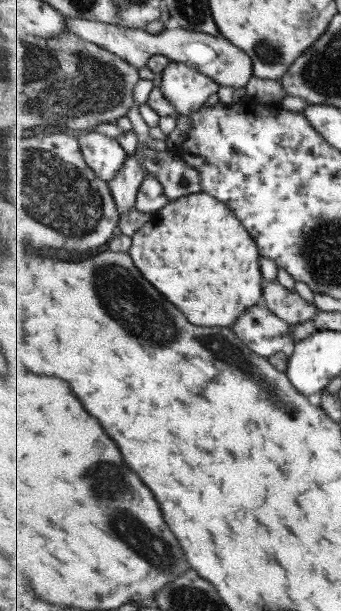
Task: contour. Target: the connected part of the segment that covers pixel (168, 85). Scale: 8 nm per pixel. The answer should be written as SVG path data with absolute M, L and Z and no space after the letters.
M171 61L161 74L161 93L176 108L179 116L190 117L198 113L210 101L210 97L217 97L222 88L221 84L204 75L196 67L183 62Z

